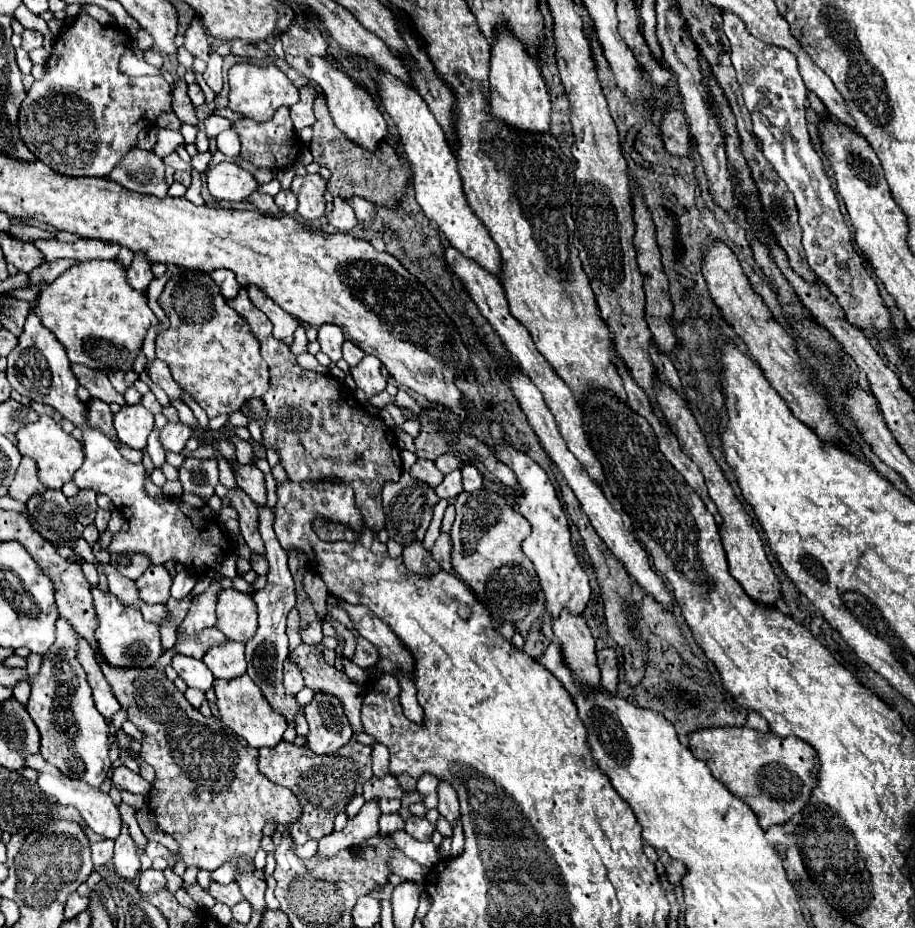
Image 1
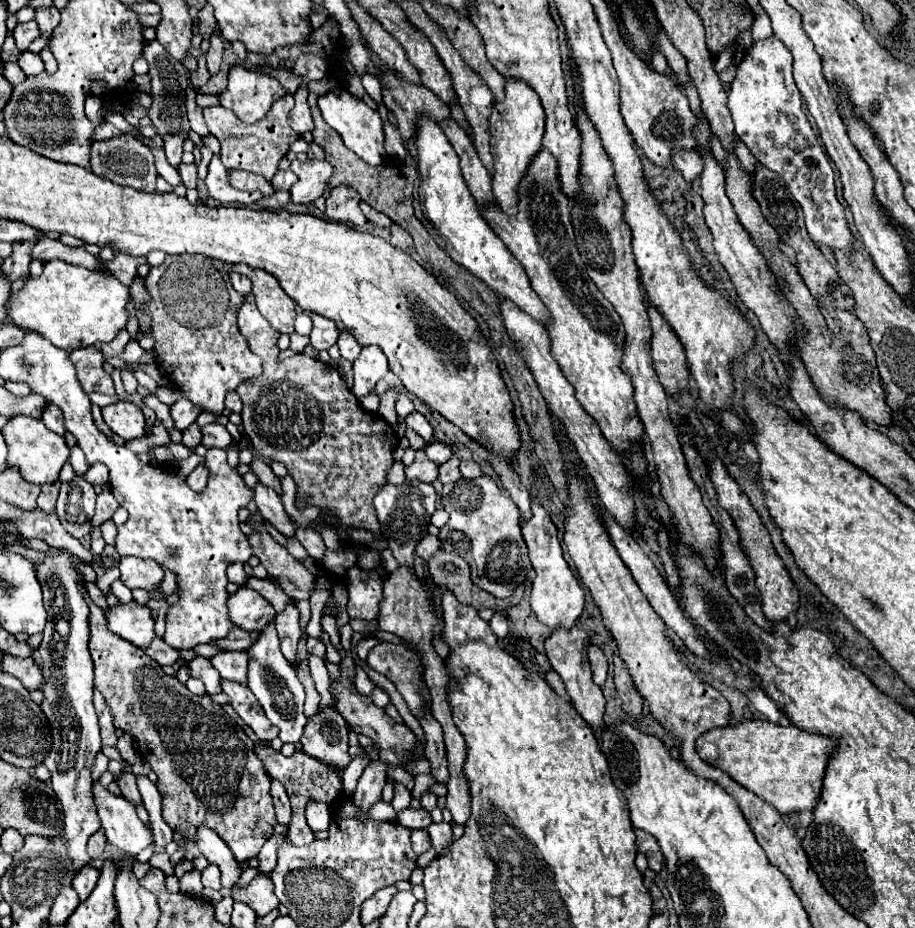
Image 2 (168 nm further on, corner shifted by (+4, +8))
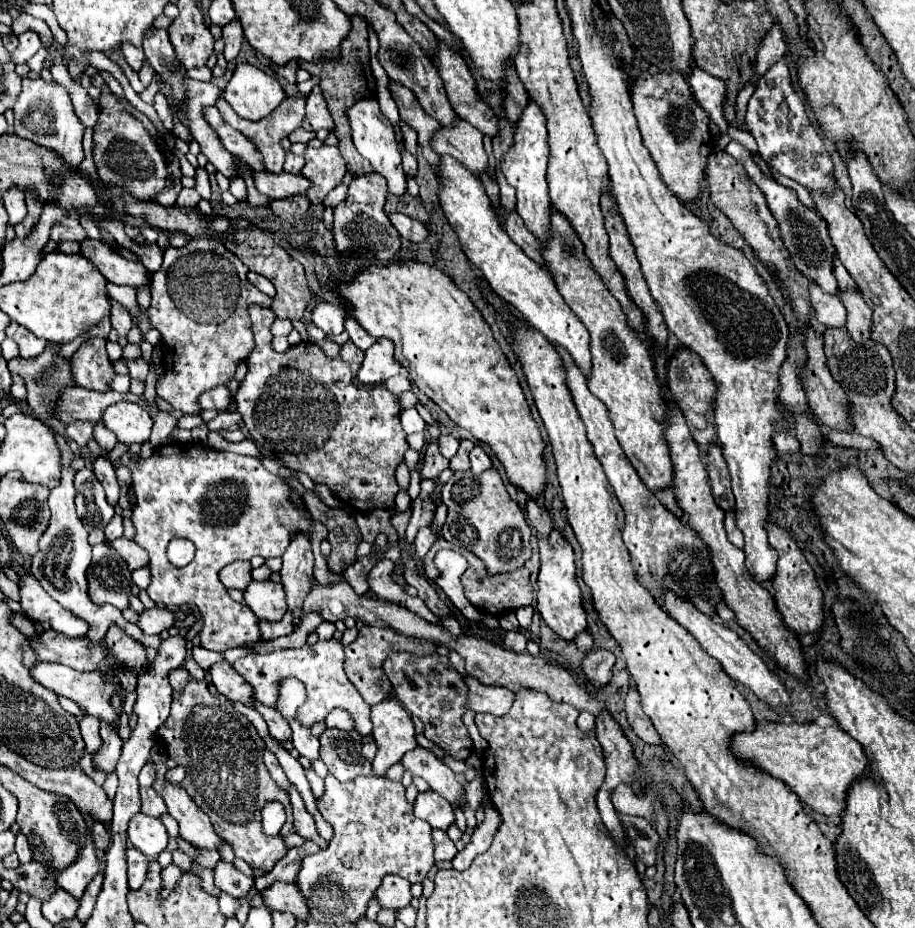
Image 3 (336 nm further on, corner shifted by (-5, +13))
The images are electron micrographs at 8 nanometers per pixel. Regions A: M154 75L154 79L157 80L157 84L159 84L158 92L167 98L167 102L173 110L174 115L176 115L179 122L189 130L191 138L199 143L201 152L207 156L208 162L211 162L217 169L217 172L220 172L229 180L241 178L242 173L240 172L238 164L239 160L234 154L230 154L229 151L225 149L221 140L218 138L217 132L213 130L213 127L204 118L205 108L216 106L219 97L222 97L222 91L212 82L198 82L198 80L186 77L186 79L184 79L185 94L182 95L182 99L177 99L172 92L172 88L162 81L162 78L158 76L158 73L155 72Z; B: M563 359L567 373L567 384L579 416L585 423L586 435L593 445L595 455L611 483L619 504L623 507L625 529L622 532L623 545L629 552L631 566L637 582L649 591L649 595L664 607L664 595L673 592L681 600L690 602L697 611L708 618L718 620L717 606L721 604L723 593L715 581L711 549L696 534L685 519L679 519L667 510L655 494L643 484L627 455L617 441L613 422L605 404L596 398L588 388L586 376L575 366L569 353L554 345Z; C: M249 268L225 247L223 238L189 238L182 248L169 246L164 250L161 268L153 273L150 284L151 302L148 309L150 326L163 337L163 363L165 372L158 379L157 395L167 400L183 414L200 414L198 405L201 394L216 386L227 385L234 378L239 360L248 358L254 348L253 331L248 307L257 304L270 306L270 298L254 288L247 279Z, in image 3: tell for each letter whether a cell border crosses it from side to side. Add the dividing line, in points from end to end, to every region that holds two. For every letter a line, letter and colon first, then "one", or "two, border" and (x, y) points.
A: one
B: one
C: one

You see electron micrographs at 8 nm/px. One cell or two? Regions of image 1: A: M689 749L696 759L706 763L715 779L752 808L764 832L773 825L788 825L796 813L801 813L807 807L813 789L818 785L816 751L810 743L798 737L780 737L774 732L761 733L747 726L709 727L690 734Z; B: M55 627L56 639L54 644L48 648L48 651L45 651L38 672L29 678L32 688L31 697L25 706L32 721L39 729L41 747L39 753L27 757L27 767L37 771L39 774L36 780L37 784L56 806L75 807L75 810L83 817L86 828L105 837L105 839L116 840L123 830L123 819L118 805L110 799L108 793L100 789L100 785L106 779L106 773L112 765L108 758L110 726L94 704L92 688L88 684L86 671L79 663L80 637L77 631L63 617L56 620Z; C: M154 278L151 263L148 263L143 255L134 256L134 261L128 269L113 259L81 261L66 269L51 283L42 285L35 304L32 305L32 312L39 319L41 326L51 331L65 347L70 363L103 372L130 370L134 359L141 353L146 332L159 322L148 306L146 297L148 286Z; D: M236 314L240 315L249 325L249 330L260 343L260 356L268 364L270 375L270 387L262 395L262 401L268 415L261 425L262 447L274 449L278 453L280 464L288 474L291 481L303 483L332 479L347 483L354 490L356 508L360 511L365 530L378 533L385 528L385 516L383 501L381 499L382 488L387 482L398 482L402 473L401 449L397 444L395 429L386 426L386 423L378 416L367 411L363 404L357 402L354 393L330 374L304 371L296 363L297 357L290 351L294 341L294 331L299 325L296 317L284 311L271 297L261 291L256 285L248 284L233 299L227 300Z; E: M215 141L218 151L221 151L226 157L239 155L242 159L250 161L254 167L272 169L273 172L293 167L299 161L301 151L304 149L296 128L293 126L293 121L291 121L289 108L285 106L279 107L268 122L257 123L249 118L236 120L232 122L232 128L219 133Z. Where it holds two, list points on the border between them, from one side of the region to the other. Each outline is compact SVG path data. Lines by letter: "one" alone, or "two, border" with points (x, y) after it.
A: one
B: two, border (40, 752), (46, 761), (54, 765), (63, 774), (79, 778), (89, 785), (99, 788)
C: two, border (127, 269), (125, 271), (127, 282), (135, 290), (139, 290), (145, 295)
D: two, border (245, 288), (249, 299), (271, 322), (272, 333), (288, 345)
E: two, border (231, 129), (237, 134), (239, 139), (239, 154)

